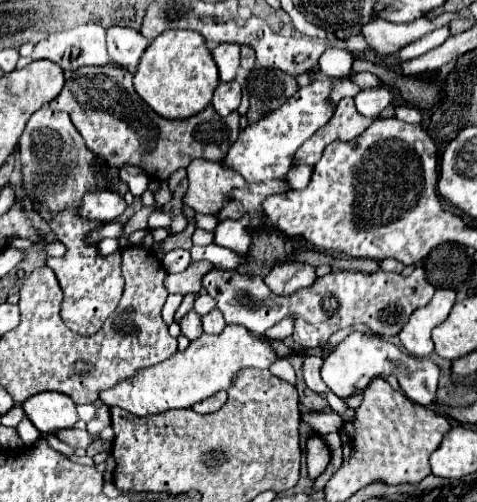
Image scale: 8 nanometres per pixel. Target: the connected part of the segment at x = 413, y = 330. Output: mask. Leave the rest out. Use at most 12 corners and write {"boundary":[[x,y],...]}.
{"boundary":[[438,289],[400,331],[408,353],[434,351],[430,333],[448,317],[456,291]]}

